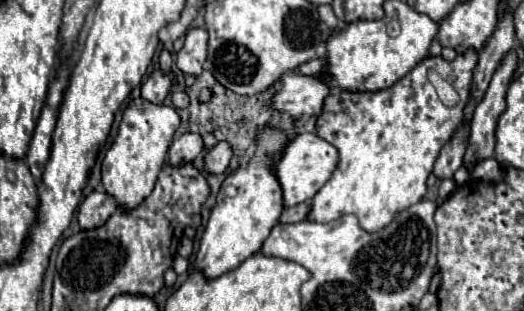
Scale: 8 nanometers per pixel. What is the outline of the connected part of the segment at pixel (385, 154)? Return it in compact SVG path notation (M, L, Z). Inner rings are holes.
M472 50L458 54L452 62L442 60L442 56L424 58L386 90L364 94L332 90L316 120L316 134L338 150L338 166L332 178L312 196L308 220L324 224L354 214L360 228L380 232L380 228L386 228L404 208L420 202L428 190L426 180L440 148L462 122L476 62L478 54ZM430 68L446 78L460 94L454 108L444 106L438 98L436 88L426 76Z

